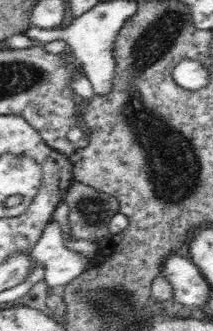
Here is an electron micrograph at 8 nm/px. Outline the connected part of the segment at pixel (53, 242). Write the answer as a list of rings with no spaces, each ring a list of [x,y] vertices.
[[[49,222],[43,229],[30,255],[34,263],[44,265],[46,283],[52,291],[59,290],[72,279],[77,279],[91,265],[91,256],[69,250],[64,245],[61,228]]]

